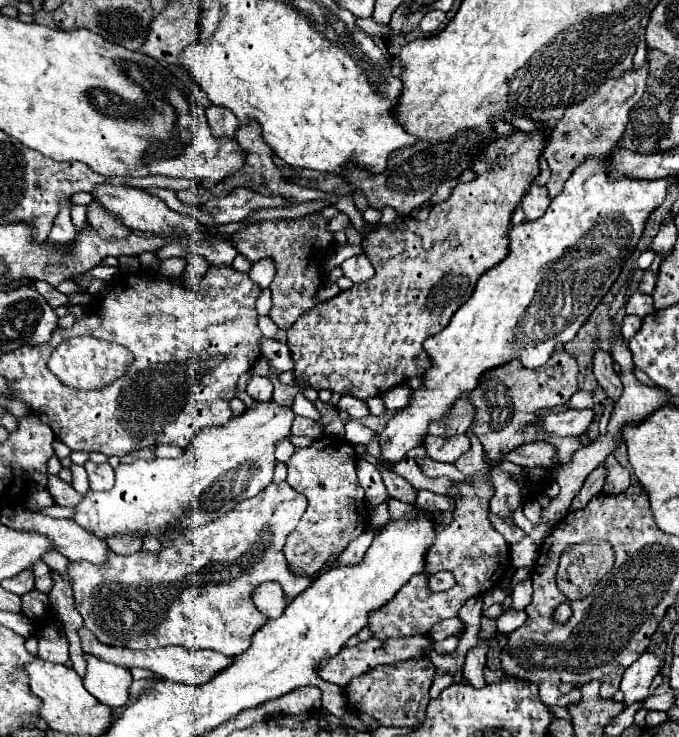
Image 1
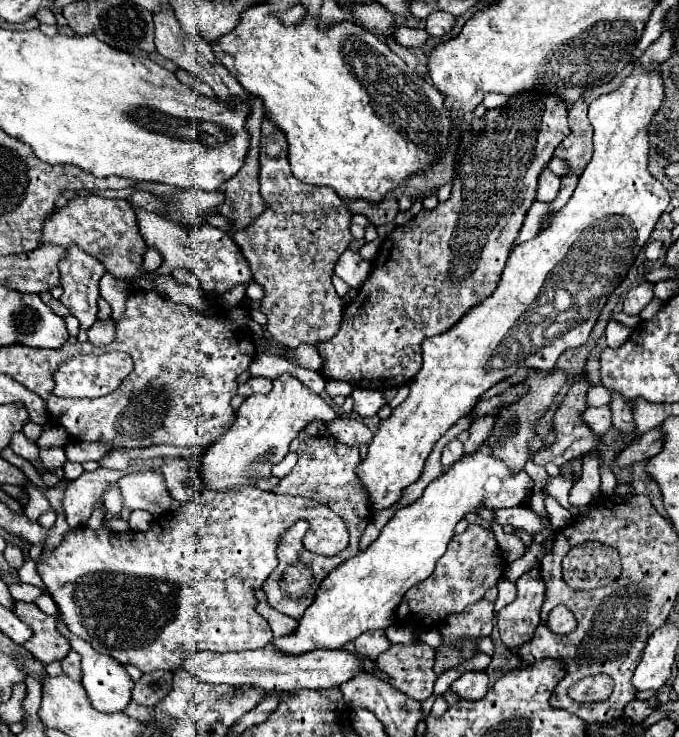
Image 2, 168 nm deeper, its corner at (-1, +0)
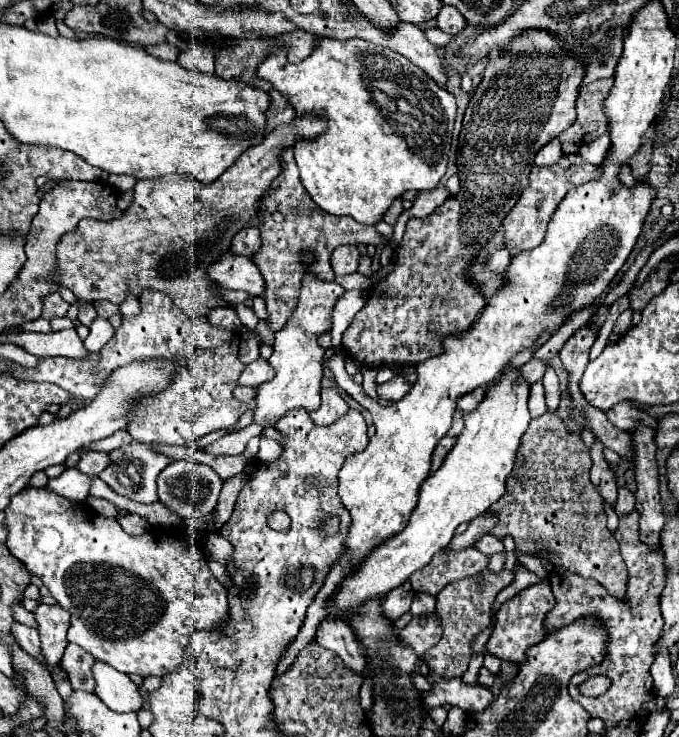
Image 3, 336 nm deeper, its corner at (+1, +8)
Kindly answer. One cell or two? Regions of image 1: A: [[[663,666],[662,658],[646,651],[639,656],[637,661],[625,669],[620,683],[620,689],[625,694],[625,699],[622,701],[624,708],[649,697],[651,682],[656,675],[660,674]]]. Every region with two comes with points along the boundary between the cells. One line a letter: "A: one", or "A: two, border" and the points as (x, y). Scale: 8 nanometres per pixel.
A: one

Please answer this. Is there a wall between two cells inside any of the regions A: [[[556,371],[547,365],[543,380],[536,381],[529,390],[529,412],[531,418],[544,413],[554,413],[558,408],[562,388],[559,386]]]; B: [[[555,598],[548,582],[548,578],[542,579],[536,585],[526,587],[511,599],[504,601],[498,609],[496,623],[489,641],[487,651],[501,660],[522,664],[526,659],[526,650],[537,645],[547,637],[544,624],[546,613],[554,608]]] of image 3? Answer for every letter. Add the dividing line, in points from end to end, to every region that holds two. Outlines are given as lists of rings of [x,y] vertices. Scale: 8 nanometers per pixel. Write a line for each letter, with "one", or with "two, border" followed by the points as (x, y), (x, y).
A: two, border (543, 380), (542, 385), (547, 411)
B: one

